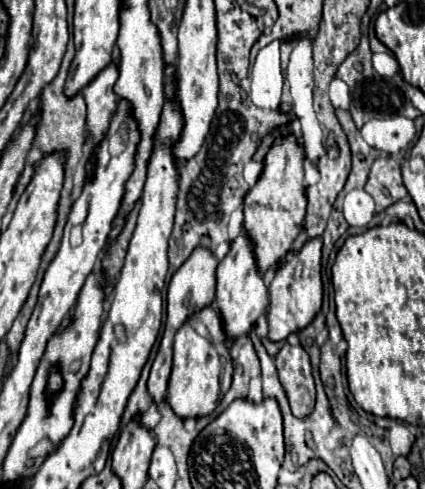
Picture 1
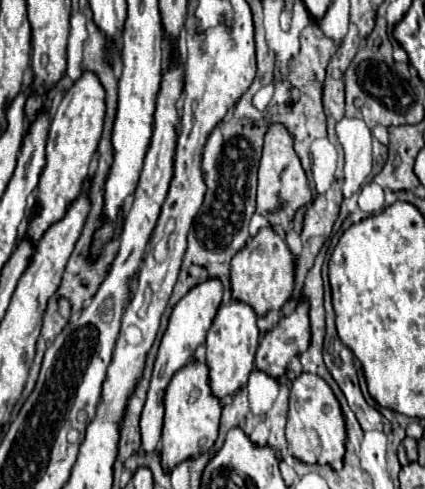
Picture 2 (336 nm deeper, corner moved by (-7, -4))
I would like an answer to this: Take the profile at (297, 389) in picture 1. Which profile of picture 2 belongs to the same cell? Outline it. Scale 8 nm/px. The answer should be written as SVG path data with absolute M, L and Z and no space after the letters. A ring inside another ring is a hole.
M301 373L289 393L289 419L287 419L287 441L291 455L305 463L329 463L339 469L345 449L345 421L341 407L331 387L313 373Z

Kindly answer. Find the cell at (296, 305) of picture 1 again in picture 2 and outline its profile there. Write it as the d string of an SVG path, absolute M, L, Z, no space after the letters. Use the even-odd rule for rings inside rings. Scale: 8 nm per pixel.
M301 299L291 315L281 315L279 323L267 331L257 349L257 369L279 379L293 355L303 353L311 341L309 325L309 301Z

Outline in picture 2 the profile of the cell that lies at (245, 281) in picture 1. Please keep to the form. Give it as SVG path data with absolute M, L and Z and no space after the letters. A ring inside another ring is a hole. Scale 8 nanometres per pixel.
M231 299L231 303L227 305L221 305L207 333L205 345L207 345L207 365L209 365L213 395L219 399L225 399L235 389L247 383L247 377L255 367L253 363L255 363L255 351L259 345L259 329L257 329L257 315L253 307L235 299Z

